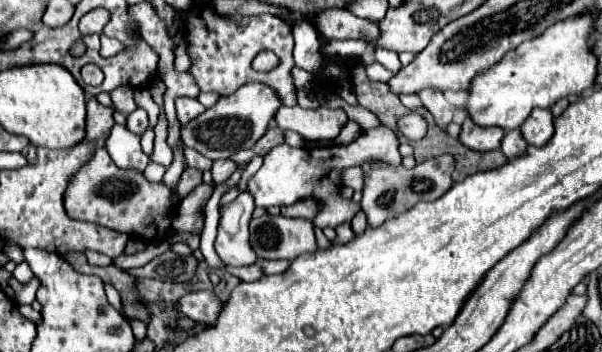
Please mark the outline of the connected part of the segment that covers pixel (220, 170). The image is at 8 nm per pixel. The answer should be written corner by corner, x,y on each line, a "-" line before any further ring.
229,159
215,161
215,163
213,163
213,169
211,169
211,173
213,173
213,181
215,181
215,183
225,183
225,181
227,181
227,173
229,173
229,169
235,169
233,161
229,161

